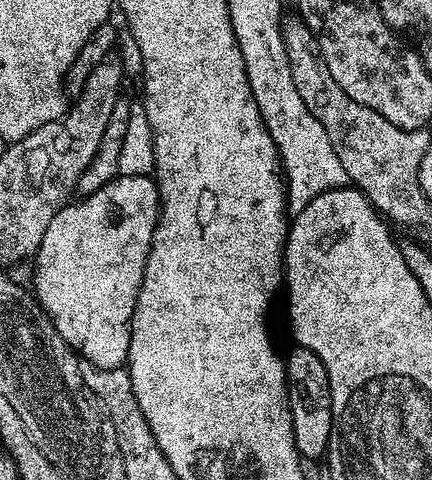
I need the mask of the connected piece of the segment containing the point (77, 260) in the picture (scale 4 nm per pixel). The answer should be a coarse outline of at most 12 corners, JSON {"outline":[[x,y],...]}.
{"outline":[[158,182],[63,205],[32,293],[82,361],[126,364]]}

